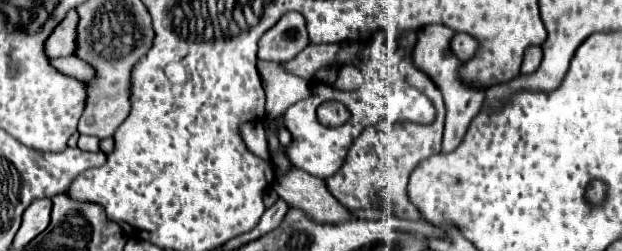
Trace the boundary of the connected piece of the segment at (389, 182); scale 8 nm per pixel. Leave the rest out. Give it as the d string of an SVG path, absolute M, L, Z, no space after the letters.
M403 32L399 38L399 46L407 52L405 58L399 64L401 74L407 78L407 82L415 84L417 90L421 90L435 106L437 116L431 124L415 124L415 122L401 122L401 124L389 124L389 122L379 122L375 126L367 126L367 130L361 132L361 136L353 142L353 146L347 152L347 160L341 166L341 170L327 180L327 186L331 188L331 194L345 204L347 208L359 208L361 204L367 204L367 192L385 192L391 200L391 214L403 220L411 222L427 222L423 214L417 210L417 206L409 200L407 196L407 182L409 174L417 168L419 162L435 156L441 152L441 136L443 136L443 122L445 122L445 106L443 106L443 96L435 82L421 72L415 62L413 62L413 48L417 42L415 32Z

